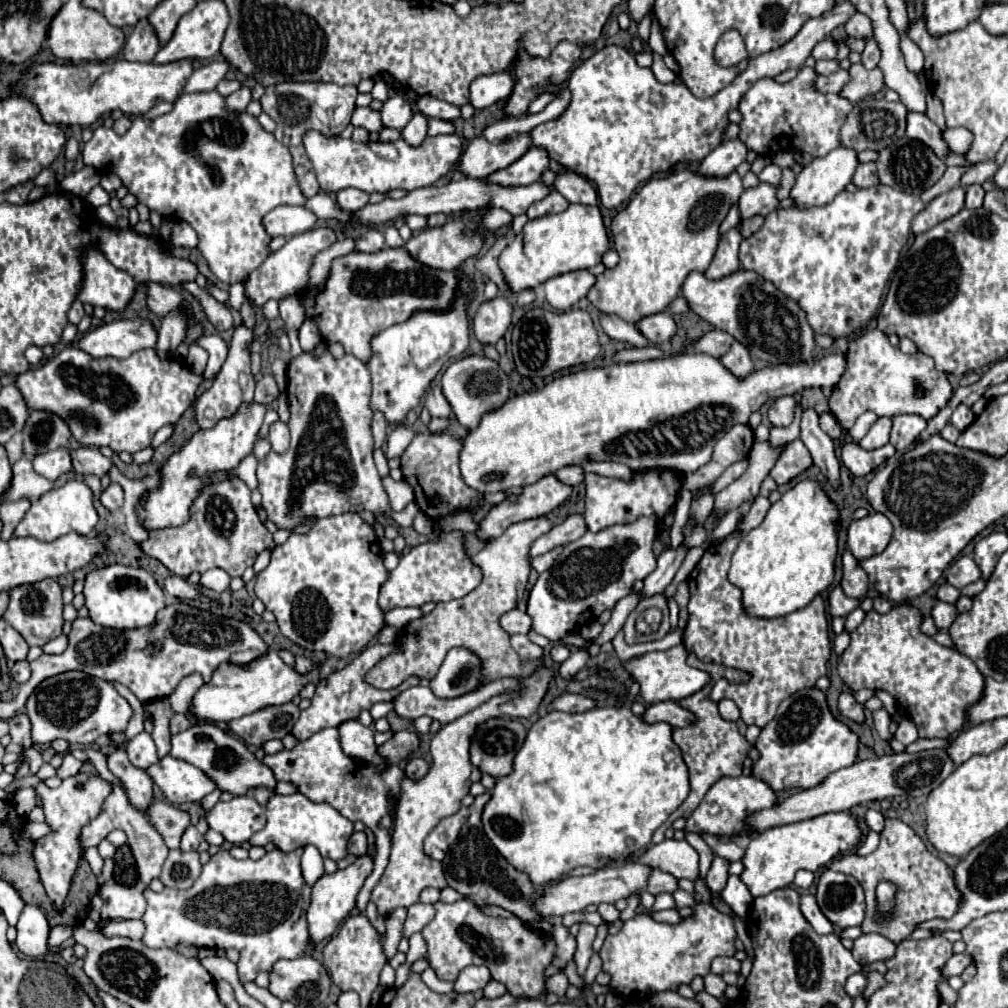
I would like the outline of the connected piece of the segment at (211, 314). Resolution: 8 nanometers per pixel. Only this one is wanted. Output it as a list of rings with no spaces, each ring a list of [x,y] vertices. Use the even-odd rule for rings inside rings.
[[[184,281],[182,287],[200,299],[200,303],[202,303],[208,319],[212,321],[212,325],[214,325],[218,331],[226,331],[226,329],[234,327],[234,319],[232,319],[230,309],[228,309],[224,303],[218,303],[216,299],[212,299],[206,291],[202,291],[196,281]]]

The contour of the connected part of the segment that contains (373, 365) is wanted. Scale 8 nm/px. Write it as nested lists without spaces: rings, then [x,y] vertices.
[[[462,267],[456,269],[456,277],[458,285],[454,301],[448,309],[416,311],[406,321],[380,331],[370,341],[372,347],[372,357],[368,361],[368,371],[372,377],[370,409],[380,411],[388,425],[400,425],[406,413],[420,403],[422,395],[426,393],[428,385],[438,375],[438,371],[444,367],[444,363],[448,363],[454,357],[460,357],[470,345],[466,311],[474,299],[476,283]]]

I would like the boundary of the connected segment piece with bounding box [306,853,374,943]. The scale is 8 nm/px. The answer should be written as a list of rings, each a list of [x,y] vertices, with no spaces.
[[[366,853],[362,857],[356,857],[354,865],[348,865],[346,869],[342,871],[336,871],[332,875],[322,875],[314,887],[312,887],[312,903],[308,907],[308,929],[310,929],[310,939],[320,943],[322,939],[328,939],[336,927],[352,913],[352,909],[356,907],[356,897],[358,897],[358,891],[362,889],[366,877],[372,873],[372,867],[374,867],[374,861],[372,857]]]

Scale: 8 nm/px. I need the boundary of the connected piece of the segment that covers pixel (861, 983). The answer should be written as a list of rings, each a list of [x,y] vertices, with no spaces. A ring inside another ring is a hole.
[[[862,973],[850,975],[848,981],[846,981],[846,985],[844,985],[844,989],[846,989],[846,993],[850,997],[858,997],[864,991],[864,987],[866,987],[866,977]]]

